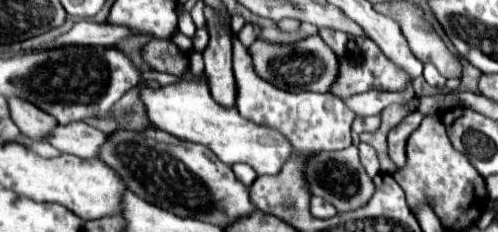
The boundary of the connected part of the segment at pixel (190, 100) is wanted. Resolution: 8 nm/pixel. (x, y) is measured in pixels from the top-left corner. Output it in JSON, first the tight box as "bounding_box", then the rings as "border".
{"bounding_box":[140,51,290,175],"border":[[[198,51],[192,53],[192,73],[194,73],[192,81],[170,83],[164,85],[162,89],[140,87],[140,99],[146,105],[148,121],[154,127],[168,131],[180,139],[208,147],[226,165],[246,163],[254,167],[258,175],[278,173],[286,157],[290,157],[290,143],[278,131],[264,125],[254,125],[252,121],[246,121],[236,109],[226,109],[216,101],[212,101],[212,95],[204,79],[202,53]]]}

